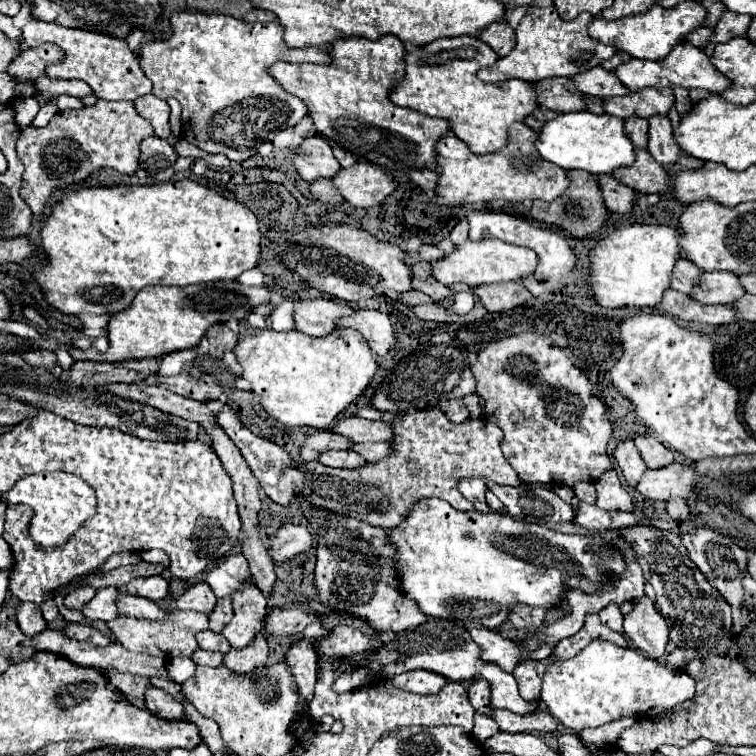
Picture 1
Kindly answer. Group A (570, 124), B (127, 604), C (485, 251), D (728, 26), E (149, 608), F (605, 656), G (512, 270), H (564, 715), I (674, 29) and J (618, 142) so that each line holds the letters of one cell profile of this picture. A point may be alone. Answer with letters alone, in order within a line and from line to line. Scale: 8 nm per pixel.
A J
B E
C G
D
F H
I

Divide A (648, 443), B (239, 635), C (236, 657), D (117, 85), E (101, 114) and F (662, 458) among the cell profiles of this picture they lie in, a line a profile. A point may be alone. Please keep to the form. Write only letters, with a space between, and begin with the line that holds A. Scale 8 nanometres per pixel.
A F
B
C
D
E

